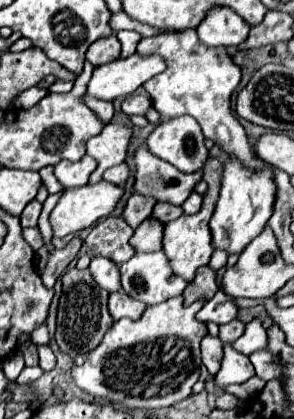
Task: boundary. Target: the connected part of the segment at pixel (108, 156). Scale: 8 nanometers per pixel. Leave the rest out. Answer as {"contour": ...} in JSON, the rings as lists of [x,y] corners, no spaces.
{"contour":[[[106,123],[104,129],[88,141],[86,145],[88,155],[98,161],[96,171],[90,175],[90,183],[98,183],[108,167],[118,165],[126,159],[130,139],[132,139],[130,127],[118,123]]]}

